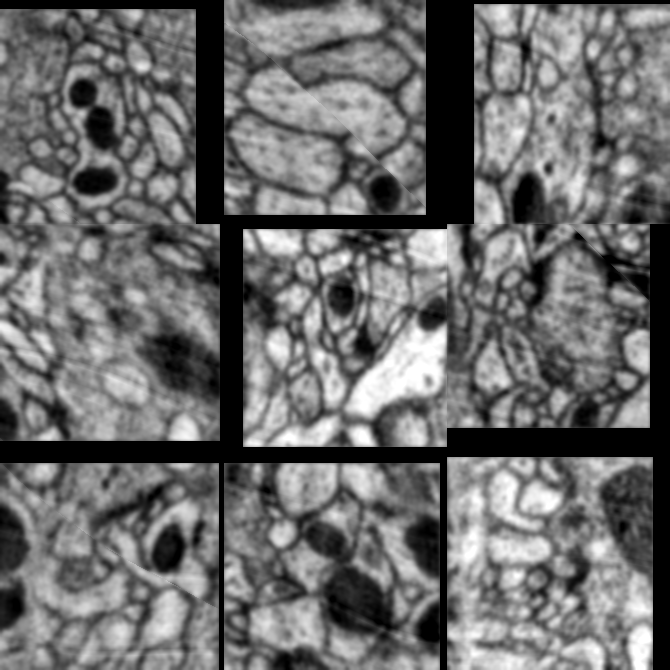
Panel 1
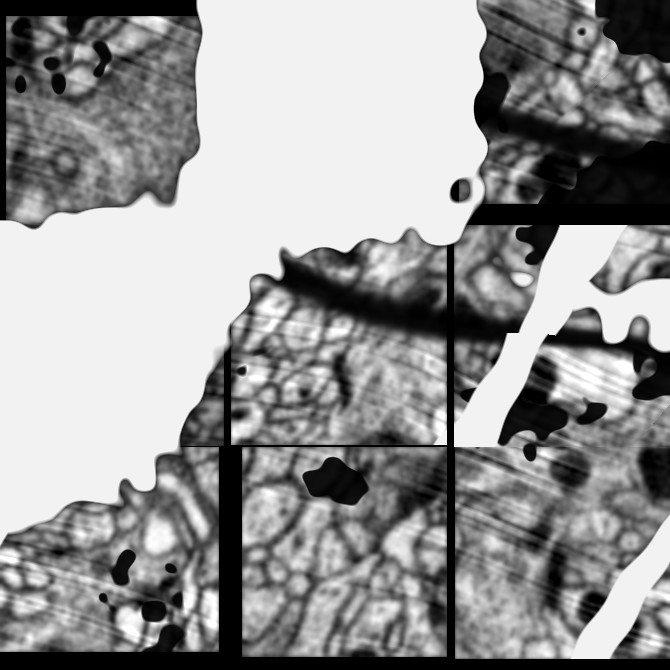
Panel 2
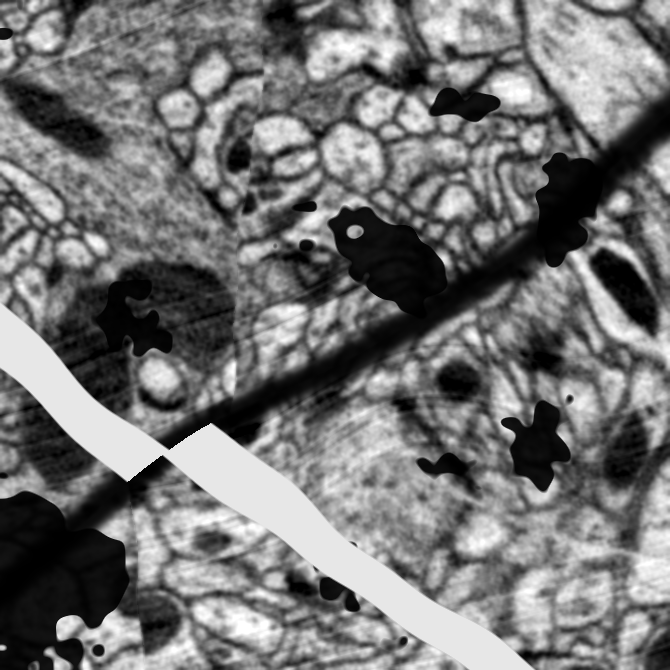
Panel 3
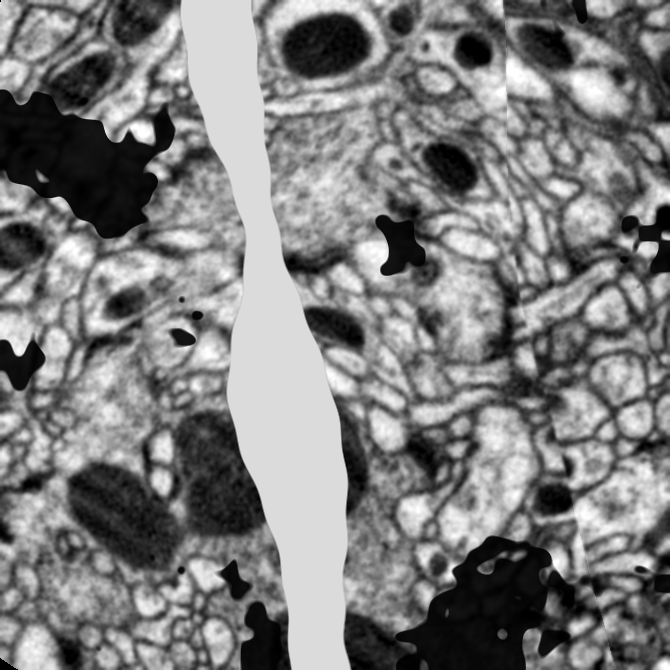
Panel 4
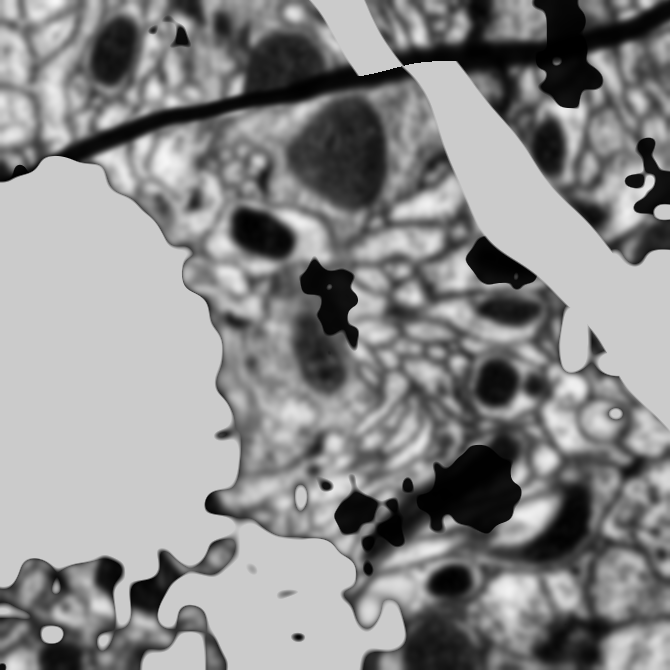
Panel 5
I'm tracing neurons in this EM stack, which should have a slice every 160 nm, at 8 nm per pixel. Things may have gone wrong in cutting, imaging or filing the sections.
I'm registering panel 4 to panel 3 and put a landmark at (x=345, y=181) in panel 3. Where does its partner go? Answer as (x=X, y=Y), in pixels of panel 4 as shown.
(x=536, y=466)

